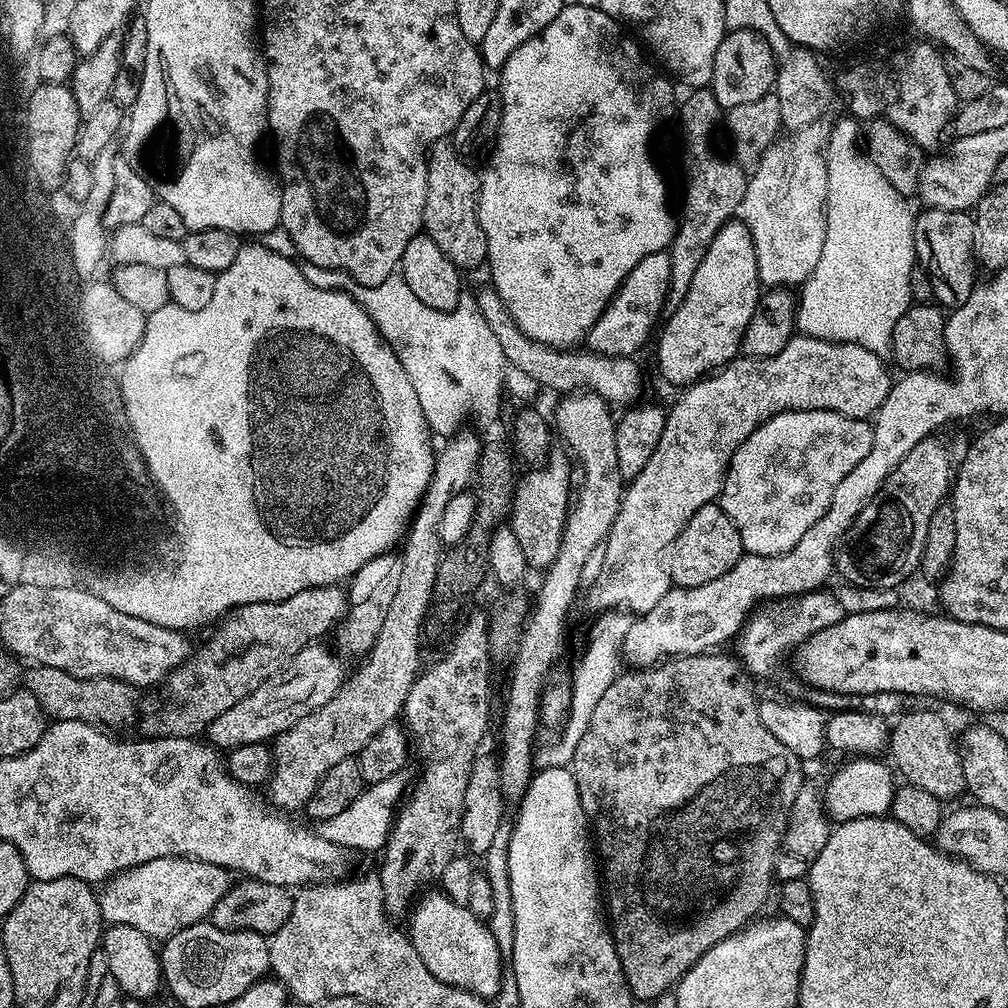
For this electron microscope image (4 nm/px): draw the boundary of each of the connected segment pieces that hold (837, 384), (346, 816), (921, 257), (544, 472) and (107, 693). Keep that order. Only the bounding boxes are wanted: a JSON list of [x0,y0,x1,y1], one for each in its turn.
[[592,334,894,614],[318,771,409,853],[912,207,978,310],[510,455,574,570],[22,668,141,730]]

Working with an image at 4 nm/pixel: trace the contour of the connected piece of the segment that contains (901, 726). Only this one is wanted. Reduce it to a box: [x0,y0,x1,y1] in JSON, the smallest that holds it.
[887,711,965,802]

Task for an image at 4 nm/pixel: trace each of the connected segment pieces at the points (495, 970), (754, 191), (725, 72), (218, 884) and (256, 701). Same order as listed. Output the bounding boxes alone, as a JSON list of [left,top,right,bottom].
[[406,890,503,998],[738,123,829,290],[710,28,778,110],[98,856,229,942],[207,642,346,750]]

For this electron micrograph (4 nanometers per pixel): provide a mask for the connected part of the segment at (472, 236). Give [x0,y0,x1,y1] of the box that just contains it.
[423,139,488,270]

